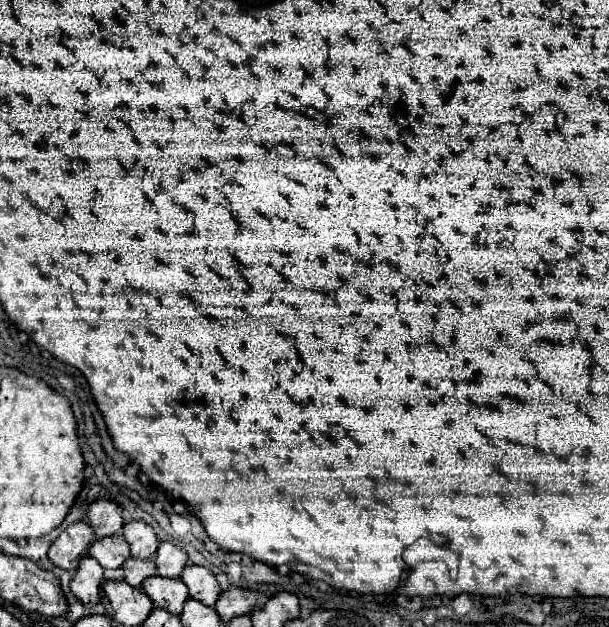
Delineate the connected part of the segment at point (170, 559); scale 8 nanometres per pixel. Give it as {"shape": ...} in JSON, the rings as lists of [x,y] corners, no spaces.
{"shape":[[[160,542],[158,550],[154,554],[154,562],[156,562],[158,576],[178,578],[182,574],[182,568],[188,562],[188,556],[180,546],[176,546],[172,542]]]}

